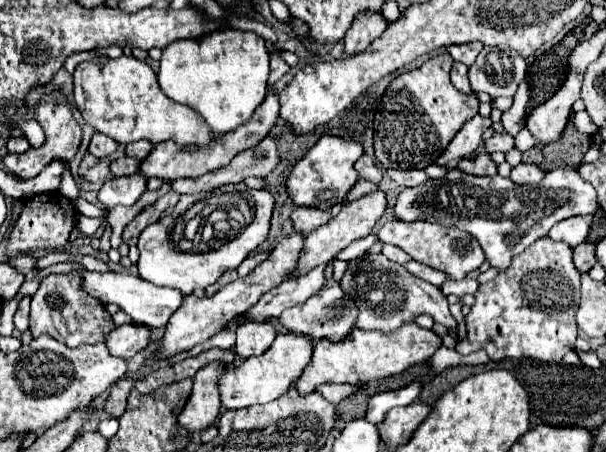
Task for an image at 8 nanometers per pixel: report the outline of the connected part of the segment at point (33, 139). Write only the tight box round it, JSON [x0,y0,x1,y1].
[17,118,45,148]

